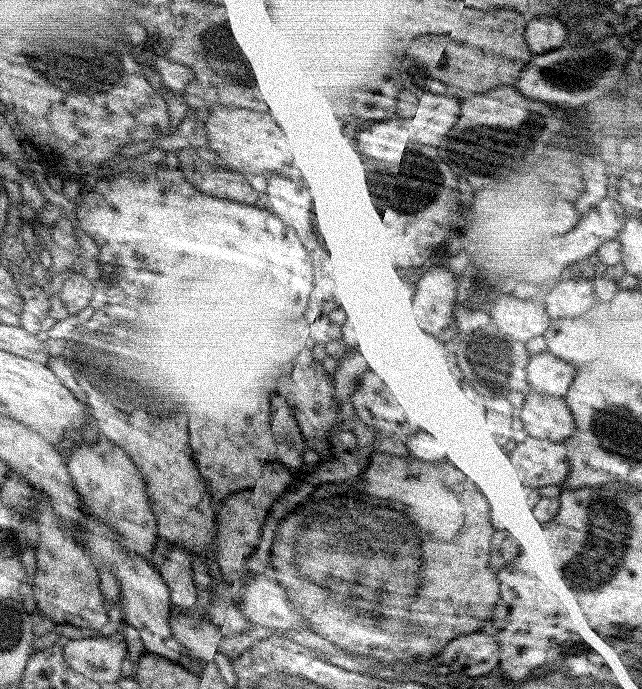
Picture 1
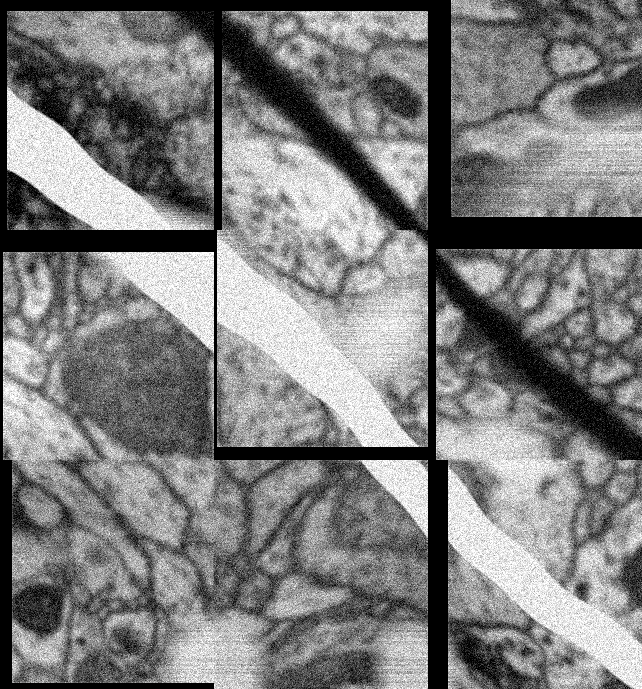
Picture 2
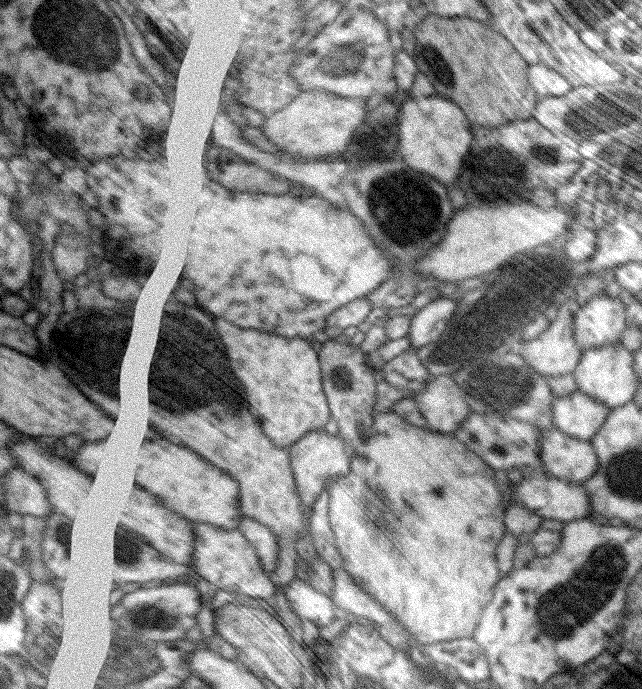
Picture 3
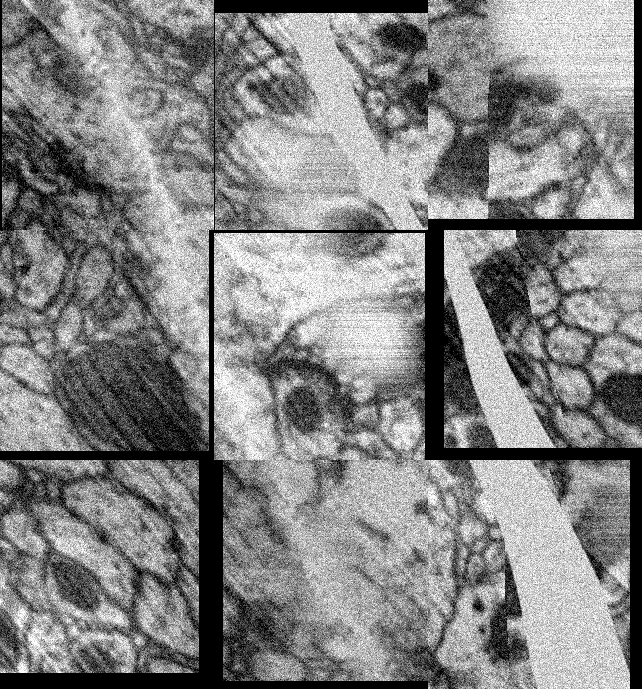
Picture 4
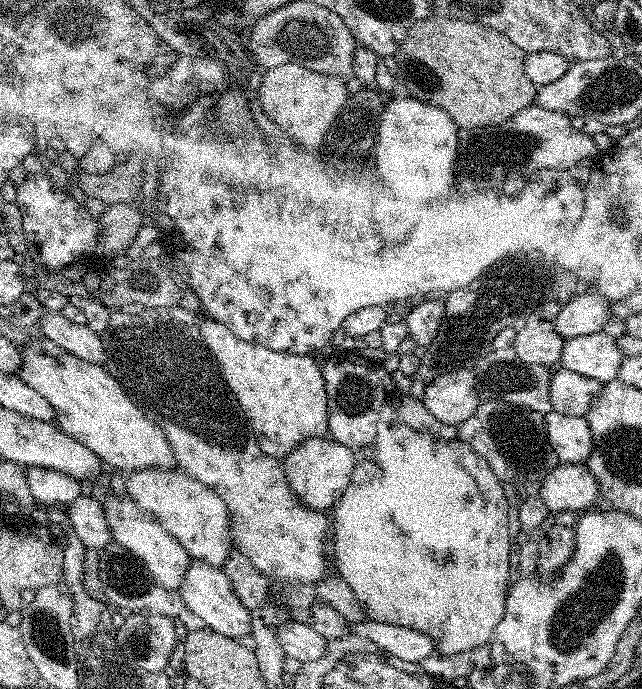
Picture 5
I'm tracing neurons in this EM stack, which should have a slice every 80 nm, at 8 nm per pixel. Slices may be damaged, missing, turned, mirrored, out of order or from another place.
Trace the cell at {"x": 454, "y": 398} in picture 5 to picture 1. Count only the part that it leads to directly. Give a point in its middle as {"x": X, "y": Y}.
{"x": 433, "y": 445}

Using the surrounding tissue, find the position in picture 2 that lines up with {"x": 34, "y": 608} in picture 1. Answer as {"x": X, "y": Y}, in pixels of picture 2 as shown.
{"x": 69, "y": 584}

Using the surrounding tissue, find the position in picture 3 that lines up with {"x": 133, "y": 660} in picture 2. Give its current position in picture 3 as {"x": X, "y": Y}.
{"x": 159, "y": 633}

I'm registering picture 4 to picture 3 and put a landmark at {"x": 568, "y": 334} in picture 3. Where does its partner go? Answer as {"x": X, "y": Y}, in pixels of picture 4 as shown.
{"x": 545, "y": 283}

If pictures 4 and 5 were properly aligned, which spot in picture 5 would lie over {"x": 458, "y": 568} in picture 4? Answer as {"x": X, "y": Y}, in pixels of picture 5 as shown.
{"x": 510, "y": 561}

